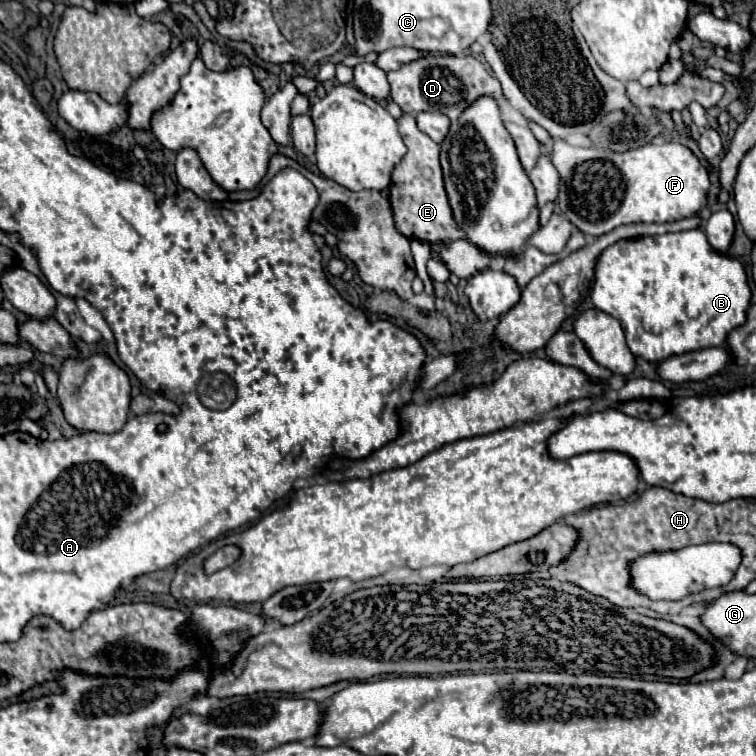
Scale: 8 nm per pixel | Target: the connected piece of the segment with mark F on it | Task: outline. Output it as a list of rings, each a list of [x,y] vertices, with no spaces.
[[[662,136],[654,138],[643,148],[629,150],[625,154],[613,154],[599,148],[575,148],[561,138],[555,138],[551,158],[561,176],[557,204],[579,230],[573,230],[567,246],[559,254],[545,254],[535,246],[525,246],[521,254],[509,258],[503,272],[513,276],[519,288],[527,286],[547,266],[583,248],[583,234],[603,236],[621,224],[665,224],[695,216],[705,208],[711,188],[709,174],[691,148],[679,142],[665,141]]]

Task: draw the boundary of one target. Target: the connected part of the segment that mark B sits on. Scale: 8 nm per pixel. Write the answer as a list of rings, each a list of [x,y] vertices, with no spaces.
[[[695,228],[607,246],[597,258],[589,296],[595,308],[621,322],[635,356],[661,362],[671,354],[725,346],[729,330],[745,322],[751,290],[741,262],[713,250],[705,232]]]

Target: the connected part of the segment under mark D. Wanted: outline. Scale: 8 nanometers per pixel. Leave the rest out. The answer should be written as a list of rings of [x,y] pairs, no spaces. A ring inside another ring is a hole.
[[[429,54],[421,62],[409,62],[401,70],[387,72],[391,86],[391,100],[399,104],[403,112],[441,112],[451,120],[457,120],[461,112],[481,96],[491,96],[497,102],[503,102],[503,90],[497,78],[489,76],[485,66],[473,56],[443,56]]]

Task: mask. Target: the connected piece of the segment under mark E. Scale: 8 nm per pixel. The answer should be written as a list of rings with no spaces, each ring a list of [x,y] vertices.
[[[403,114],[397,124],[407,146],[407,154],[395,166],[389,184],[389,202],[397,230],[407,238],[417,238],[423,242],[461,238],[461,230],[457,230],[457,224],[453,222],[453,214],[449,210],[449,200],[445,198],[443,174],[439,166],[439,144],[435,144],[417,128],[413,114]]]

